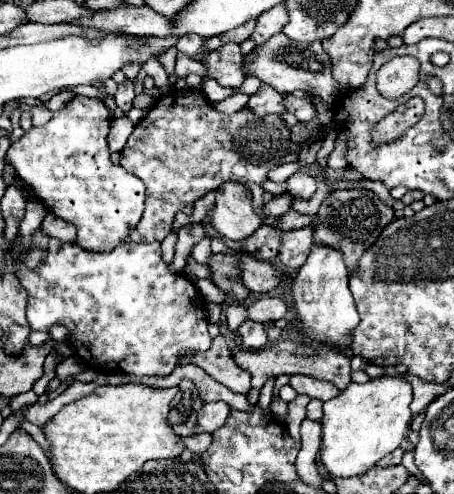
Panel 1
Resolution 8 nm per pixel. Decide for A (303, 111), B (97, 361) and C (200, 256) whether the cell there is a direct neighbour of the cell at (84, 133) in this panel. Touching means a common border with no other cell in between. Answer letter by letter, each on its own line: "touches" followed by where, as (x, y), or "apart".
A: apart
B: touches (98, 252)
C: apart

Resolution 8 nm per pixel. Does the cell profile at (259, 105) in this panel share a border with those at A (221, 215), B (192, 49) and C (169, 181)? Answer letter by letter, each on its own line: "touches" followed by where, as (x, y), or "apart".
A: apart
B: apart
C: touches (262, 115)

